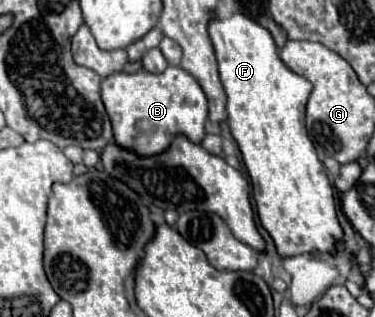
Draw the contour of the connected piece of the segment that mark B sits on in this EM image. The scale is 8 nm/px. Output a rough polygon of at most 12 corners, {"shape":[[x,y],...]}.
{"shape":[[178,66],[102,80],[114,142],[140,158],[206,136],[206,94]]}

